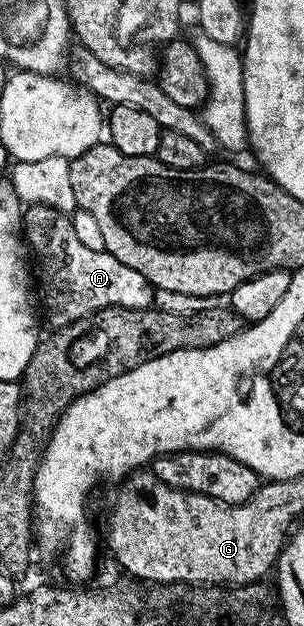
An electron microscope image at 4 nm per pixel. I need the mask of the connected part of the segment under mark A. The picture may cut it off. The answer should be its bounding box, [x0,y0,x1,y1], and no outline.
[23,205,155,326]

